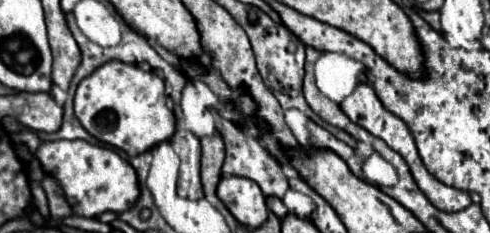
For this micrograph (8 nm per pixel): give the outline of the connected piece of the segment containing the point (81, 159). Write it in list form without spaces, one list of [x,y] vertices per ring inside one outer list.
[[[47,141],[37,147],[35,155],[43,171],[59,181],[63,195],[75,215],[99,217],[105,211],[123,213],[131,209],[139,197],[135,169],[113,149],[91,145],[87,141]]]

